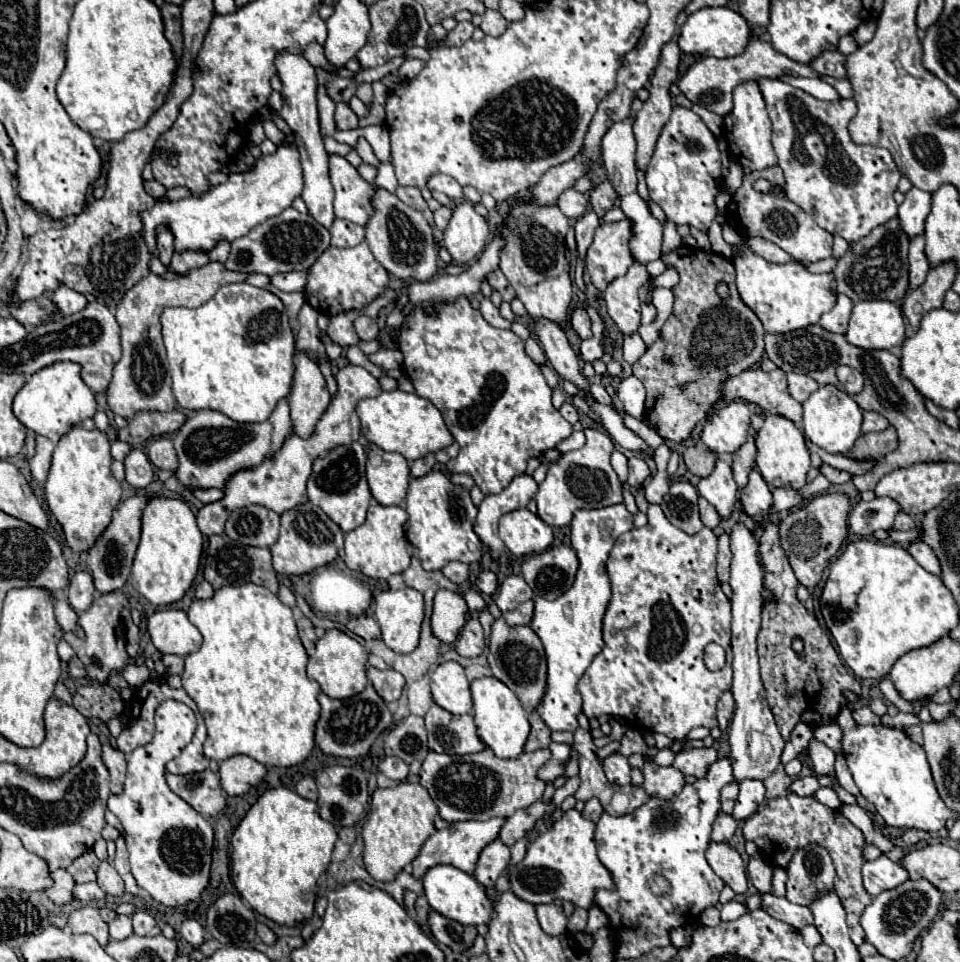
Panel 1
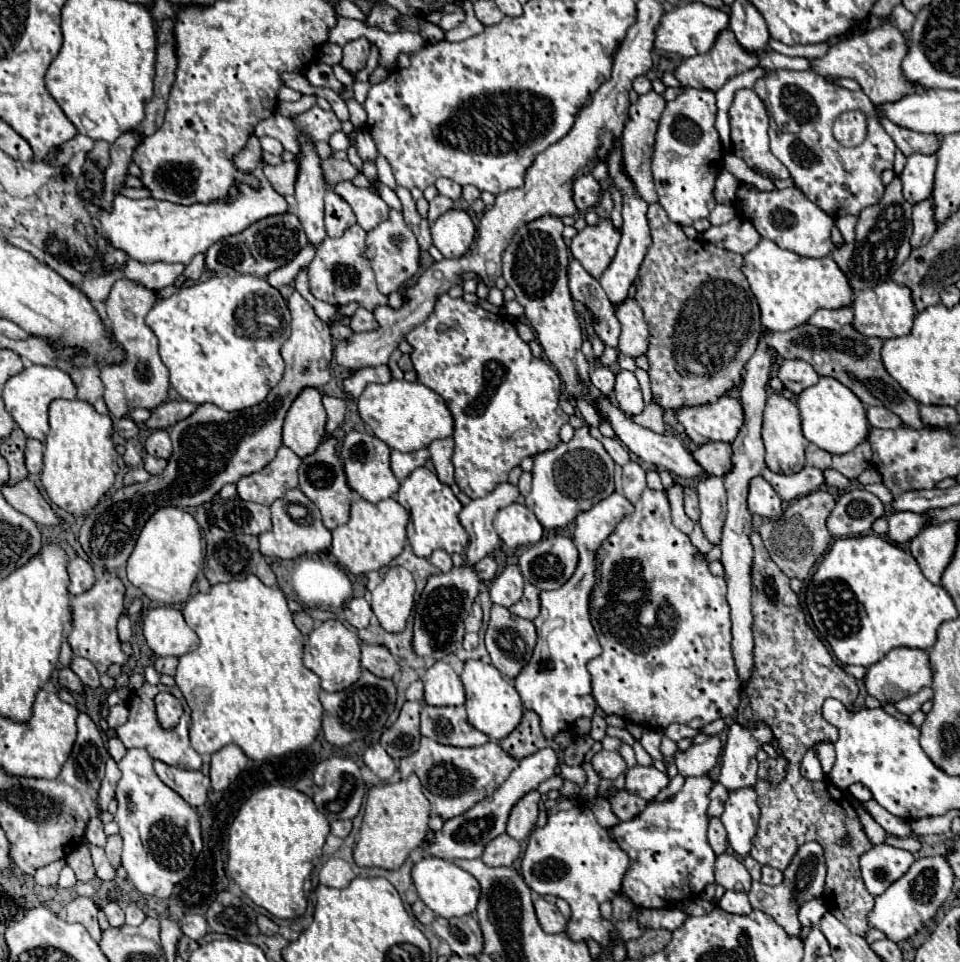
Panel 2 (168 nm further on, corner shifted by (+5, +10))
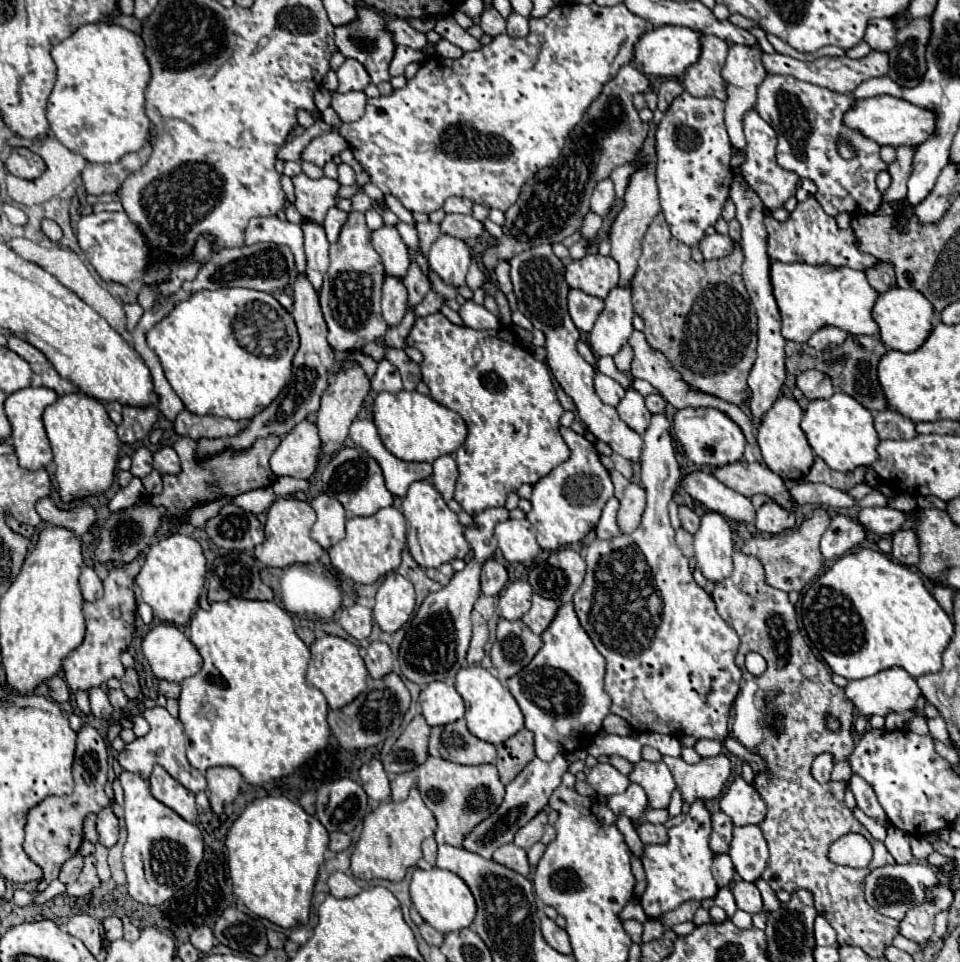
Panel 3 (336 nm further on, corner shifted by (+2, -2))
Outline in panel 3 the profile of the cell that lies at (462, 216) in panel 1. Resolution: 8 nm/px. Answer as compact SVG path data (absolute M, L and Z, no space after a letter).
M440 235L432 243L428 263L442 277L444 283L462 287L466 283L464 279L472 263L472 253L466 241L450 235Z

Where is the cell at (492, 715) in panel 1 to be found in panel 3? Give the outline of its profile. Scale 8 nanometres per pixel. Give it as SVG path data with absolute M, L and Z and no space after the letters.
M474 665L458 671L456 675L456 691L462 695L466 703L466 721L470 733L474 733L482 741L490 741L492 745L500 745L502 741L510 739L514 733L518 733L524 727L522 711L518 709L518 703L514 701L512 693L484 667Z

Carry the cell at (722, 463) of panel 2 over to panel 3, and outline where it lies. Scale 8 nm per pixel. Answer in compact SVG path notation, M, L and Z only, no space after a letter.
M740 459L736 463L716 467L714 477L722 481L726 487L746 497L752 497L756 493L766 493L782 507L786 509L792 507L788 485L776 473L772 473L768 467L762 467L760 463L748 463Z

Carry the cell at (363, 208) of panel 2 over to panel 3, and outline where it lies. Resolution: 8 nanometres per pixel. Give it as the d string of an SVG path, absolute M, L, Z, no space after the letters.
M382 225L382 227L374 229L370 233L370 243L372 243L374 251L382 257L382 265L384 265L386 273L396 275L396 277L406 275L410 259L408 259L406 245L404 245L400 233L396 231L396 227Z

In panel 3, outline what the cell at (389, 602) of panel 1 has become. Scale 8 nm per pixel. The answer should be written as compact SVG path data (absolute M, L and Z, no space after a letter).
M390 573L376 593L374 621L386 633L398 631L414 611L414 585L400 573Z

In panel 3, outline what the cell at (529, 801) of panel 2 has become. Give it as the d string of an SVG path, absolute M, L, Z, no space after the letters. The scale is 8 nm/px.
M540 811L532 821L528 821L524 827L518 829L518 833L514 837L514 845L518 845L518 847L528 851L534 843L538 843L542 839L544 825L546 825L546 813Z

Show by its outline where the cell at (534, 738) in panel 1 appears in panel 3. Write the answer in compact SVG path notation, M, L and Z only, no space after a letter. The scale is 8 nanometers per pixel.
M522 729L508 741L500 743L496 767L500 771L502 783L510 783L534 757L534 737L530 737L528 729Z

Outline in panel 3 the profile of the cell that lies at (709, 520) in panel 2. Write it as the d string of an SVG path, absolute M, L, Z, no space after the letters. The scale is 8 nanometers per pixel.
M706 511L702 525L694 535L696 563L706 579L722 581L732 573L732 529L722 513Z

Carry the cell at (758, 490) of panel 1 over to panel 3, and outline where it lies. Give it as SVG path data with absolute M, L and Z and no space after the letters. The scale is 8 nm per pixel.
M776 501L764 503L756 509L756 529L762 533L782 533L796 525L796 517L792 511L784 509Z

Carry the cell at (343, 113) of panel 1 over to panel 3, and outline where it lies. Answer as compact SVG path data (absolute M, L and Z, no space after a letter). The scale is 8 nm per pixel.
M334 129L334 131L328 131L328 133L324 133L324 135L314 137L314 139L308 143L308 147L302 151L300 159L302 159L302 161L312 161L312 163L324 167L326 161L330 161L332 157L340 155L344 149L348 149L346 139Z

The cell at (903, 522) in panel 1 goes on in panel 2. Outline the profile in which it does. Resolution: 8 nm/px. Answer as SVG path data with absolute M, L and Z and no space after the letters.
M899 511L899 513L893 513L887 521L889 521L889 533L887 533L889 539L899 545L905 545L927 525L927 515Z

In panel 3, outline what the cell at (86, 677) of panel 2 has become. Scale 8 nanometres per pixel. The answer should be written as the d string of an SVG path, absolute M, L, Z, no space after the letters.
M94 687L88 691L88 697L90 697L90 709L92 709L92 715L94 717L100 717L100 719L110 719L112 715L112 705L106 697L106 693L100 689L100 687Z

